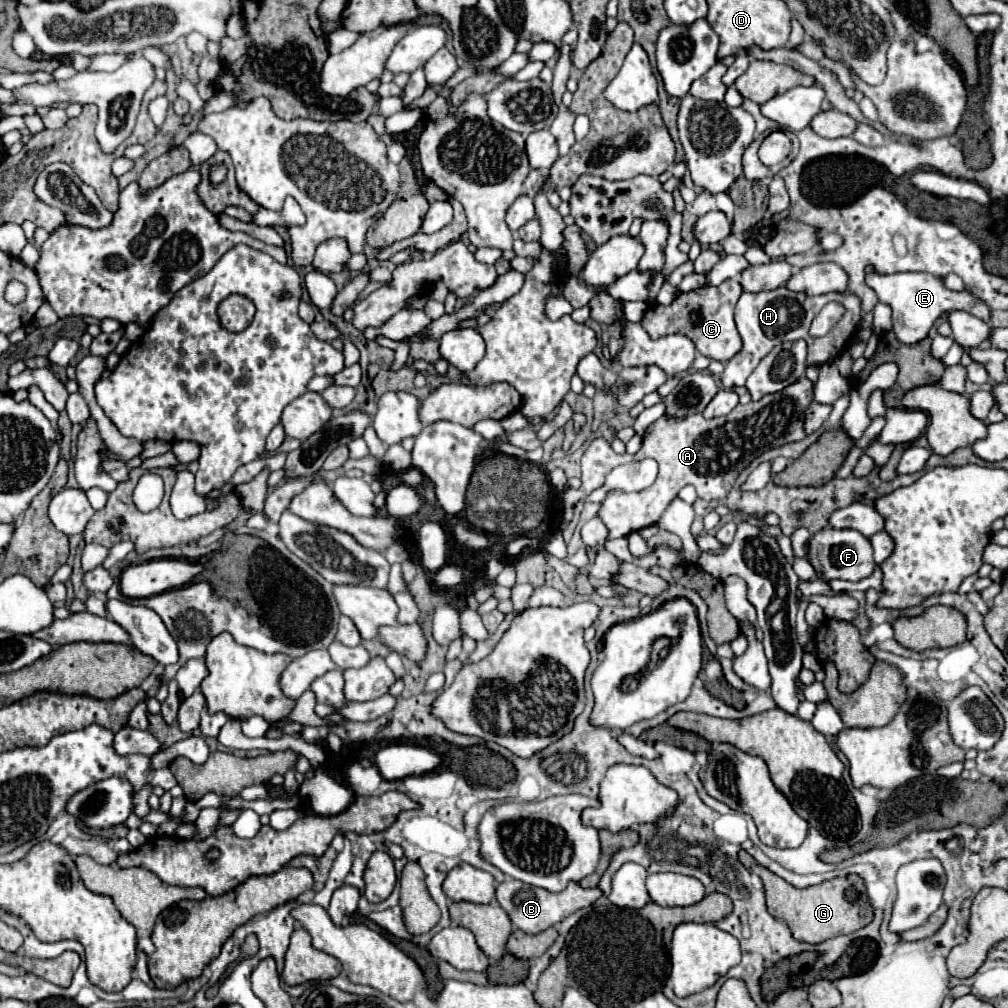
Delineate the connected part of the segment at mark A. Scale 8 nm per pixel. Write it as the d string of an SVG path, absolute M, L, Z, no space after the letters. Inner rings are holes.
M800 378L788 388L768 394L758 402L748 402L746 406L738 404L728 416L706 420L702 414L694 414L688 418L662 416L644 432L642 448L636 454L616 454L604 438L596 438L586 454L582 456L582 480L592 486L600 486L604 476L620 466L634 460L652 458L658 462L658 478L652 486L642 492L612 492L602 502L600 518L608 526L608 538L628 536L634 530L656 524L668 504L676 498L682 486L692 484L702 500L722 500L728 490L734 486L738 474L760 454L766 450L800 442L806 438L804 420L806 410L812 404L812 382L808 378Z

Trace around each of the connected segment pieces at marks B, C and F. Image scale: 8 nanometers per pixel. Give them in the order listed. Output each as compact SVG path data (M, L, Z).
M506 878L498 888L496 888L496 900L498 904L506 910L506 914L510 916L512 924L520 930L524 930L526 934L540 934L544 932L546 928L562 922L564 918L568 918L570 914L582 910L582 908L588 908L592 906L598 898L602 896L602 890L600 888L592 888L592 890L584 890L580 884L576 882L570 882L562 892L554 894L554 892L548 892L544 888L536 888L536 886L528 886L516 878Z
M724 280L720 286L704 286L694 292L682 292L670 306L652 304L644 318L642 328L648 332L650 338L664 338L670 334L688 336L696 350L712 360L728 362L740 348L742 340L734 324L734 306L742 294L742 286L738 280Z
M824 528L820 534L814 534L808 546L810 564L816 568L816 572L824 580L862 580L876 568L876 562L872 558L872 544L866 536L862 536L856 530L836 530L836 528Z

